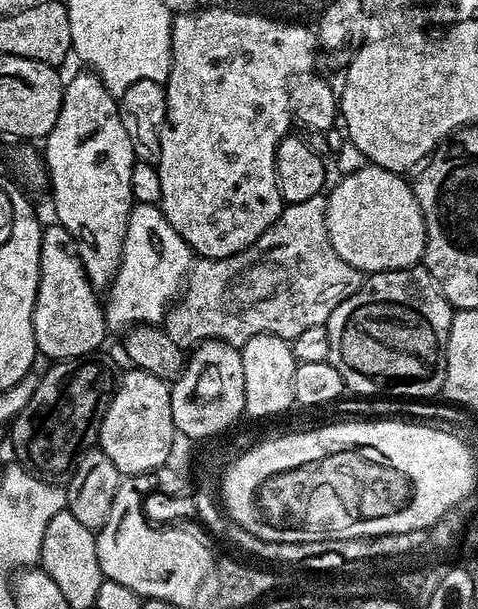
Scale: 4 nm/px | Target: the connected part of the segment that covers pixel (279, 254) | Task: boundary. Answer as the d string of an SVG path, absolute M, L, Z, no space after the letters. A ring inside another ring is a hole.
M322 195L309 198L309 202L297 202L296 204L286 205L283 212L275 219L275 225L269 230L265 230L265 234L261 234L261 238L257 238L257 242L253 242L245 250L220 260L196 259L191 265L190 272L187 273L185 287L182 289L177 303L168 311L165 317L165 327L169 338L173 338L173 342L177 342L177 346L184 350L194 348L202 340L223 340L226 344L241 346L245 342L249 342L249 338L253 338L257 334L265 334L266 332L274 336L280 336L282 340L290 342L297 338L297 334L302 334L303 331L309 330L309 326L326 324L328 318L333 314L333 310L337 310L337 306L341 302L345 302L345 298L349 298L352 294L359 291L363 287L365 279L364 273L360 272L358 268L349 266L349 262L345 262L345 258L341 258L337 254L337 250L333 250L333 246L329 242L327 227L325 226L326 213L327 201Z

